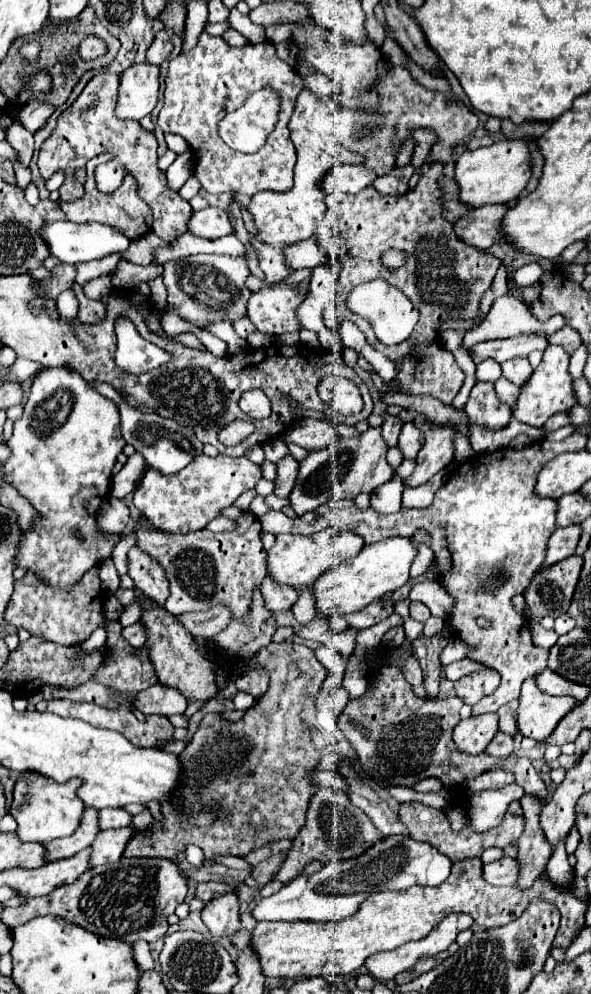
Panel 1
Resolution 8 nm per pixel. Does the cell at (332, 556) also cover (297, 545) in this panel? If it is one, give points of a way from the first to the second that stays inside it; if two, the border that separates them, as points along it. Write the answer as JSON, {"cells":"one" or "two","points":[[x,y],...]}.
{"cells":"one","points":[[314,554]]}

